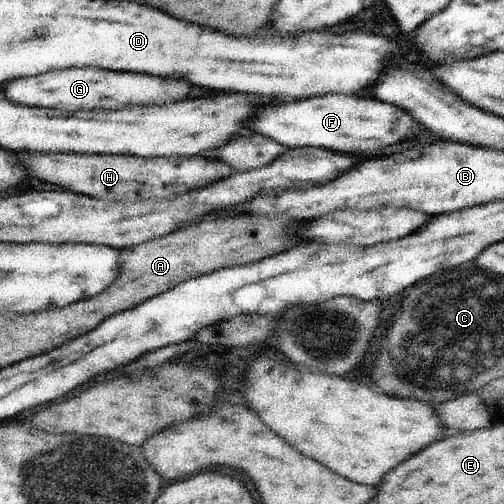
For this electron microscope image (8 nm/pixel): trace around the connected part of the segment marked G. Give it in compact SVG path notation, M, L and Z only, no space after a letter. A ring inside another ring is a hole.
M66 68L46 72L34 78L20 78L6 86L6 98L16 104L26 106L42 106L42 108L58 108L68 112L78 110L122 110L126 106L164 106L170 102L186 100L192 92L182 80L172 78L154 78L146 74L134 72L108 72L98 68Z

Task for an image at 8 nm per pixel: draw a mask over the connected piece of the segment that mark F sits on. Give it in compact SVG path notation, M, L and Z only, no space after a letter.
M328 94L308 98L304 102L264 108L260 116L256 116L250 124L254 132L270 136L290 148L318 146L352 156L368 156L374 152L382 152L384 148L396 146L402 140L414 140L418 134L424 132L424 126L414 122L410 114L398 110L398 106L390 106L376 98L364 98L354 94Z

